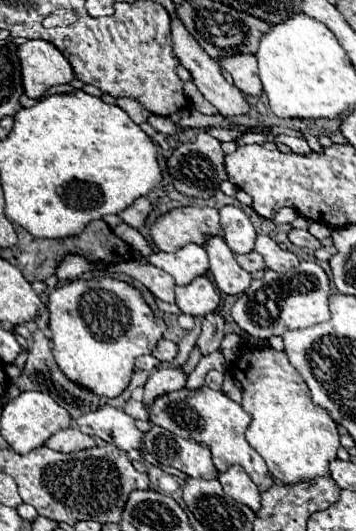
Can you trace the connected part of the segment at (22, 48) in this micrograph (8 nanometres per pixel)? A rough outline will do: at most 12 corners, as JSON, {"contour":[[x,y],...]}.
{"contour":[[43,39],[17,47],[25,95],[69,83],[73,69]]}

